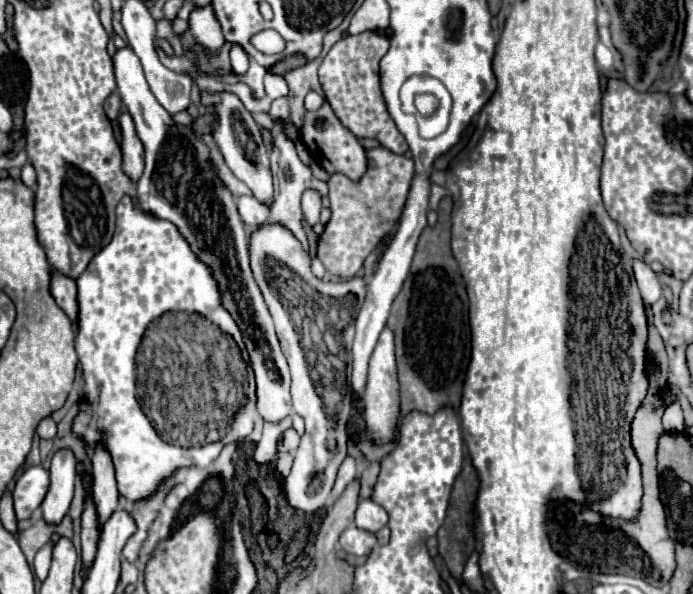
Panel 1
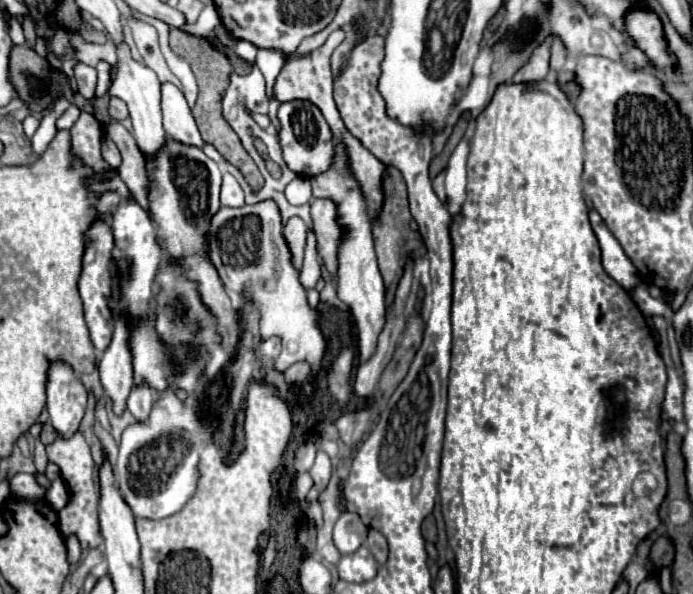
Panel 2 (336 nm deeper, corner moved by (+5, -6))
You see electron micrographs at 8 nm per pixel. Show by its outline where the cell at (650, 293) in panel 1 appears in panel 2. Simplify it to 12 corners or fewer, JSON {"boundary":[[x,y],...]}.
{"boundary":[[591,209],[603,269],[625,289],[639,279],[619,241]]}

